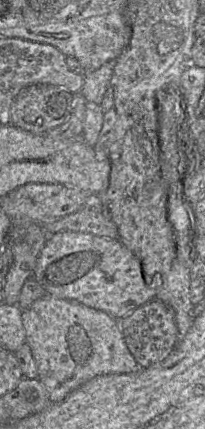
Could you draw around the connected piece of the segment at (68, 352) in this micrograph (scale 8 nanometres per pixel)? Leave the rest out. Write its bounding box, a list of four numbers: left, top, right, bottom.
[22,295,140,404]

